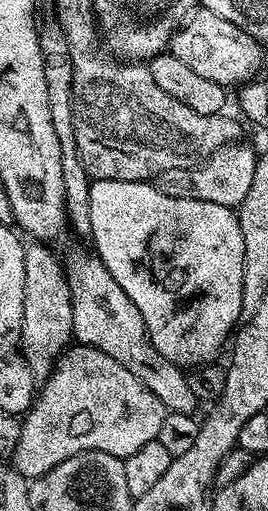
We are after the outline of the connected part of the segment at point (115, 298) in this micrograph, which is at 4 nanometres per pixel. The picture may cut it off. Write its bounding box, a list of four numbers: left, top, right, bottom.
[66,252,197,413]

